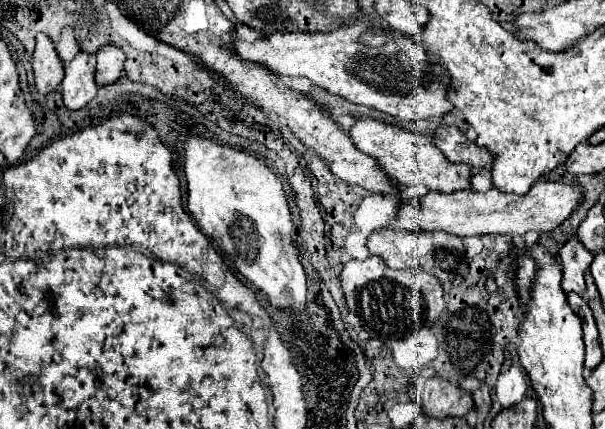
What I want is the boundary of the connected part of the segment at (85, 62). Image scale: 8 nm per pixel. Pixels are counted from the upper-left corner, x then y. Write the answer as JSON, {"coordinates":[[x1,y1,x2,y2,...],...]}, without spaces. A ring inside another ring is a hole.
{"coordinates":[[80,50,74,60,64,64,64,80,60,86,68,110,80,110,96,96,98,86,94,82,94,66,96,58,84,50]]}

